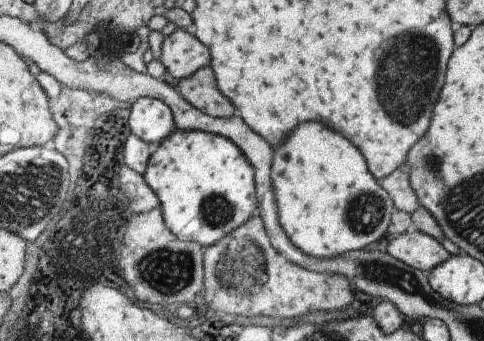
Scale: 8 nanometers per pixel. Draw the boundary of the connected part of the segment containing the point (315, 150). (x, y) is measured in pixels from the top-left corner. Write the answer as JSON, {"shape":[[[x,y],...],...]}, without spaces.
{"shape":[[[310,122],[310,126],[302,126],[294,138],[286,138],[282,146],[276,146],[274,152],[272,180],[278,195],[281,221],[302,252],[316,258],[336,258],[366,248],[387,235],[390,218],[396,209],[392,197],[370,172],[360,150],[344,136],[332,132],[320,122]]]}

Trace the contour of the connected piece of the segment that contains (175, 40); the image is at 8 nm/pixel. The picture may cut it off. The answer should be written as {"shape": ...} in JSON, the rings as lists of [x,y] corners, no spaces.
{"shape":[[[179,28],[165,38],[160,60],[181,81],[202,68],[212,67],[213,50],[194,31]]]}

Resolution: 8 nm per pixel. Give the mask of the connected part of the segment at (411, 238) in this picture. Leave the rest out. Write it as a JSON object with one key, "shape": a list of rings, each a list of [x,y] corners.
{"shape":[[[420,230],[412,233],[406,231],[394,237],[388,243],[386,252],[396,260],[425,273],[451,256],[439,240]]]}

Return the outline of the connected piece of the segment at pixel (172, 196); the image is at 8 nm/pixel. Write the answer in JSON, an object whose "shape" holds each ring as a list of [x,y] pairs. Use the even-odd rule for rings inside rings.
{"shape":[[[179,129],[156,147],[145,177],[160,196],[169,227],[186,242],[214,246],[260,211],[257,167],[237,143],[219,134]]]}

